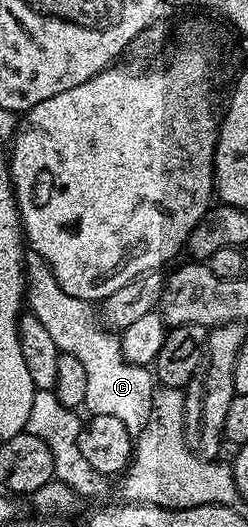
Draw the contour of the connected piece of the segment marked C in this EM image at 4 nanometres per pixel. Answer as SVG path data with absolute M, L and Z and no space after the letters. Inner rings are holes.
M31 253L26 256L27 289L25 303L33 314L45 325L45 329L53 337L57 349L69 357L77 357L85 369L87 383L83 407L91 415L108 415L125 421L132 432L145 429L153 411L153 397L157 390L156 380L148 368L133 365L125 361L125 353L121 353L120 336L108 329L90 302L77 297L69 297L61 285L57 285L57 277L53 277L51 266L41 256Z

